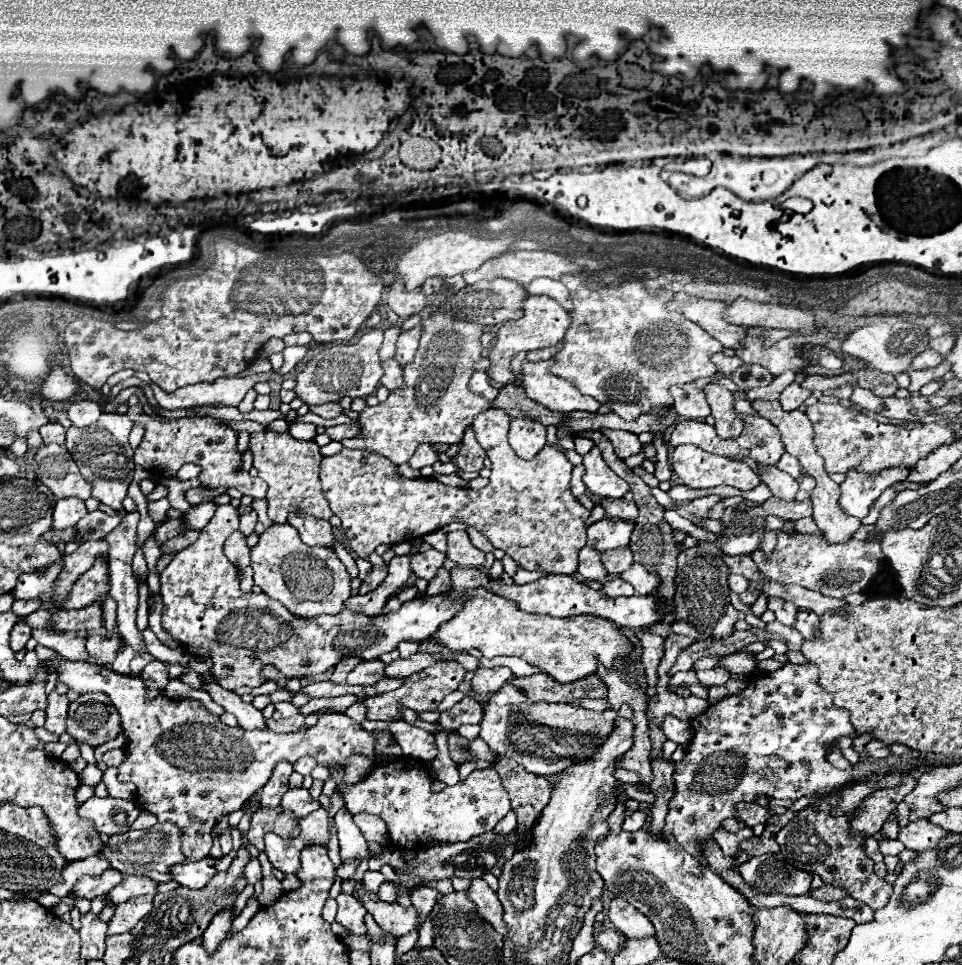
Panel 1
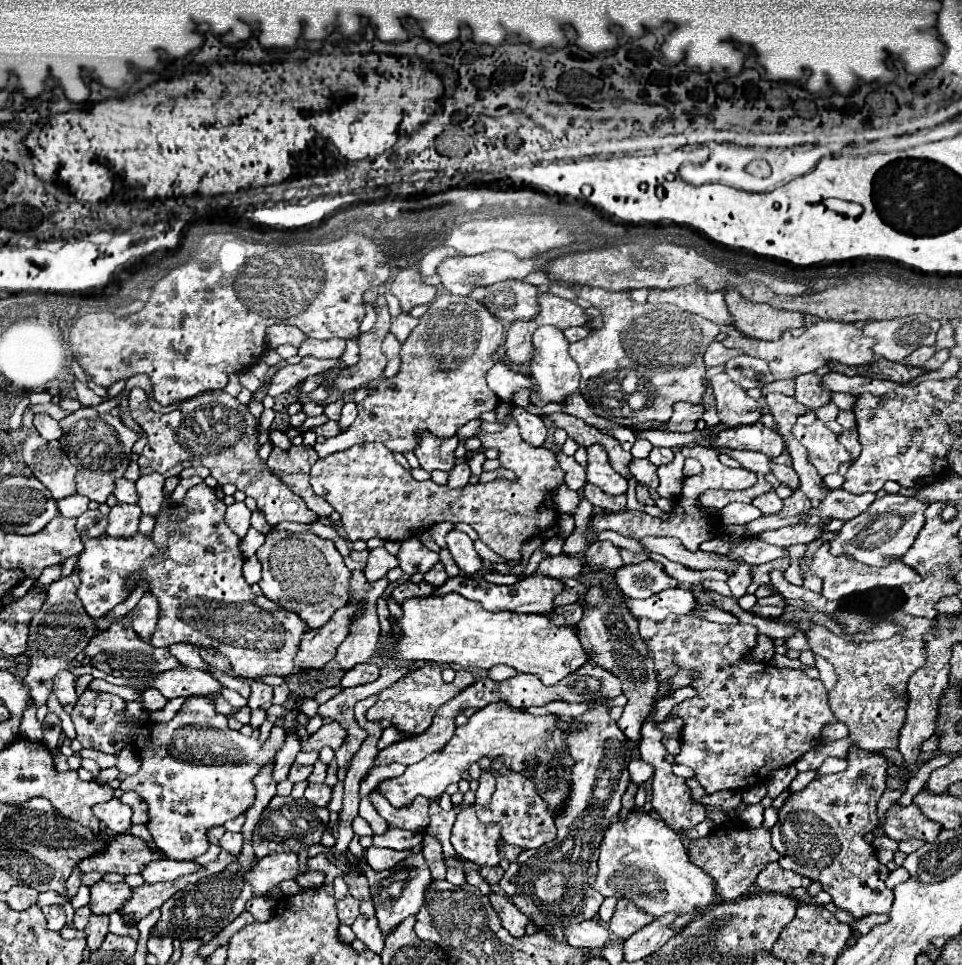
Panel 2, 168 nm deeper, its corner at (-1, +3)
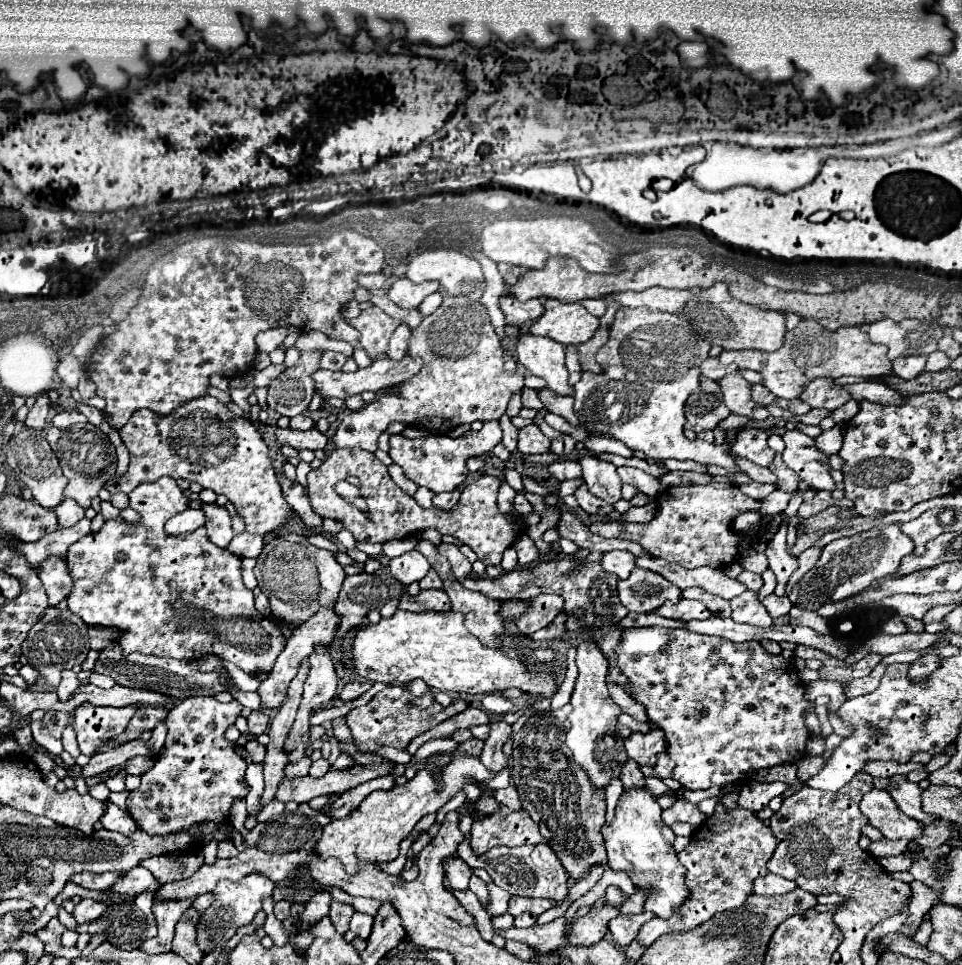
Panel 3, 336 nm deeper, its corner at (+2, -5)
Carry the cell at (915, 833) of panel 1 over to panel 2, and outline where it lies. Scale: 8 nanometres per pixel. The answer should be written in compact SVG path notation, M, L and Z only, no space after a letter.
M892 803L892 807L886 811L886 821L882 829L894 841L904 839L934 841L940 833L940 825L936 825L928 817L922 817L922 811L914 803L906 807L902 807L900 803Z

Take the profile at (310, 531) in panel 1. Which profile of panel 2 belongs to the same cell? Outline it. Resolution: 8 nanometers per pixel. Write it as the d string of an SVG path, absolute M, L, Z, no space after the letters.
M134 387L130 393L128 411L148 435L148 443L138 457L140 475L160 473L164 477L172 477L180 475L180 471L186 467L204 465L210 469L210 475L218 481L218 485L234 483L248 497L254 497L258 509L264 513L270 525L278 525L282 521L314 523L318 519L316 513L310 513L306 503L294 495L280 481L280 477L274 477L268 465L258 457L258 421L246 405L226 391L206 391L186 399L170 413L156 413L150 409L144 389Z

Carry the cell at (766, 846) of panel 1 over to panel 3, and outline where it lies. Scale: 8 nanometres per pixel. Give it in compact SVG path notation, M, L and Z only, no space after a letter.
M717 803L713 817L699 825L693 833L691 843L679 853L681 865L687 867L687 885L691 887L691 901L675 909L671 919L651 919L647 921L639 935L637 943L649 947L661 935L667 933L685 933L693 927L705 923L719 911L737 909L753 893L753 881L767 875L767 861L773 855L777 841L771 829L755 817L751 809L733 809L727 811Z

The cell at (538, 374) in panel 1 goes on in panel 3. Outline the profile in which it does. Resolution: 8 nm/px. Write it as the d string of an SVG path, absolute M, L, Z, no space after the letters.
M521 333L517 343L517 361L533 375L545 381L555 395L573 395L569 371L565 367L565 347L551 337Z

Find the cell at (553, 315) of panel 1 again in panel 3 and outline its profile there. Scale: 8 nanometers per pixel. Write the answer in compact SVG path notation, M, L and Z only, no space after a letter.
M557 299L545 301L545 313L531 325L529 333L547 335L563 345L579 345L589 341L599 329L599 319L579 303L563 303Z

